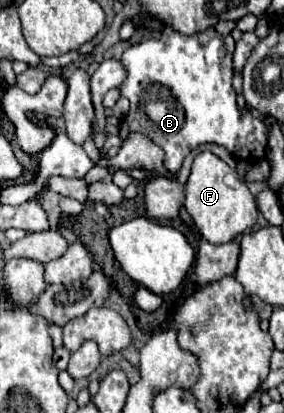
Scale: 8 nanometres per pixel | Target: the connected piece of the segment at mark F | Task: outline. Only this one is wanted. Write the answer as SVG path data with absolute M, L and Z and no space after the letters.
M199 151L195 155L185 189L185 209L193 217L203 239L207 239L209 243L233 241L243 231L249 231L257 221L259 211L245 181L239 179L237 171L231 169L223 159L219 159L211 151Z

